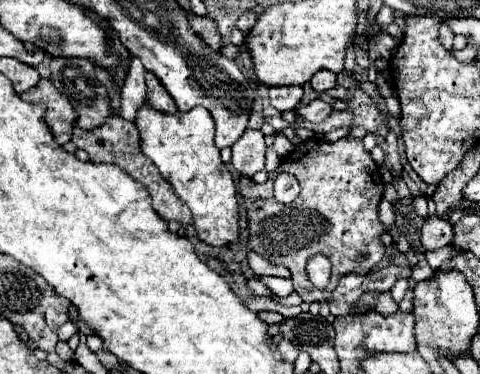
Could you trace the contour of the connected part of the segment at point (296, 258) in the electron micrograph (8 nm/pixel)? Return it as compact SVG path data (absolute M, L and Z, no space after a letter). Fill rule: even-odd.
M318 138L306 140L282 160L282 164L276 172L270 172L270 176L264 184L256 184L256 182L250 184L248 176L240 176L238 190L240 190L244 200L256 198L256 196L264 198L262 208L252 206L252 210L250 210L250 204L246 204L246 212L248 212L248 240L246 240L246 246L252 252L256 252L258 256L266 258L270 264L286 266L292 272L290 278L294 282L294 290L300 294L298 296L296 292L292 292L288 298L272 296L272 300L276 304L298 306L298 304L302 304L302 300L308 302L308 304L316 302L316 300L318 302L328 302L334 288L338 286L340 276L344 276L348 272L368 274L370 268L374 264L378 264L384 256L384 246L380 242L380 234L384 232L384 228L378 220L378 204L380 204L380 194L384 192L384 182L382 182L382 176L380 176L380 168L370 158L370 152L364 150L360 140L346 140L346 138L342 138L338 142L324 142L324 140L318 140ZM280 172L290 172L300 182L300 196L292 204L280 204L280 202L276 202L276 198L272 194L274 178ZM316 254L324 254L332 262L332 278L330 278L330 284L328 284L326 290L314 288L308 274L306 274L306 264Z

